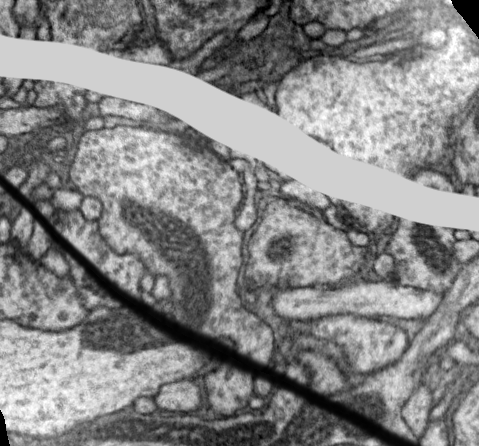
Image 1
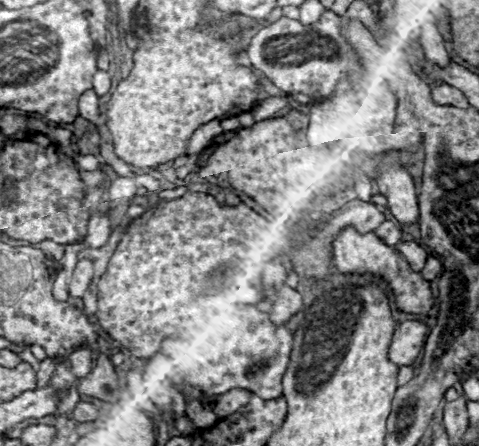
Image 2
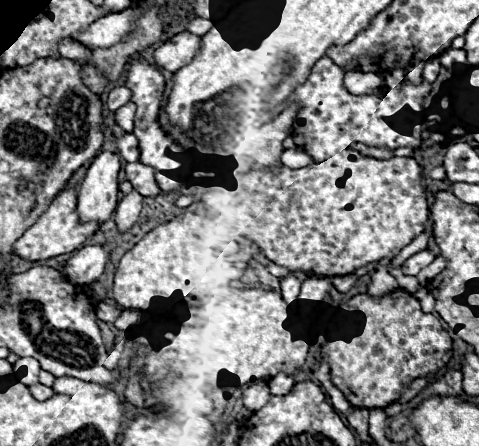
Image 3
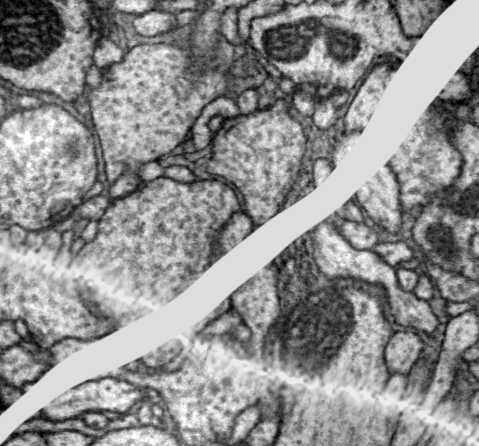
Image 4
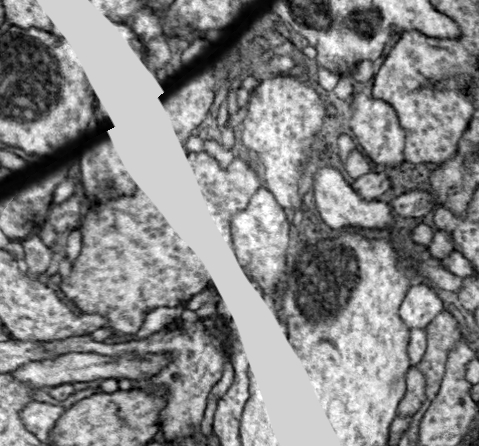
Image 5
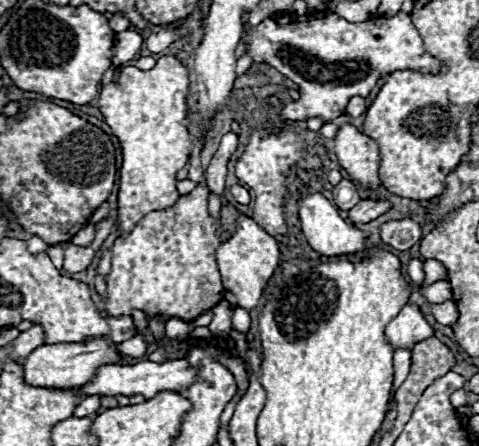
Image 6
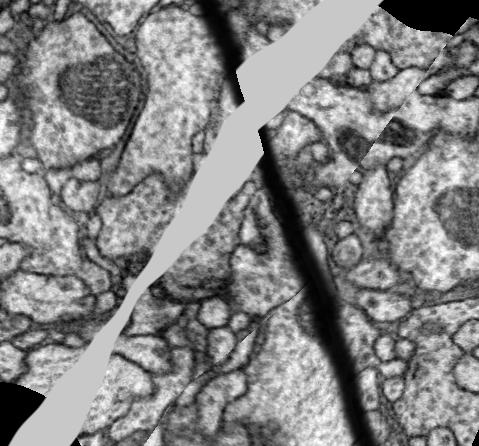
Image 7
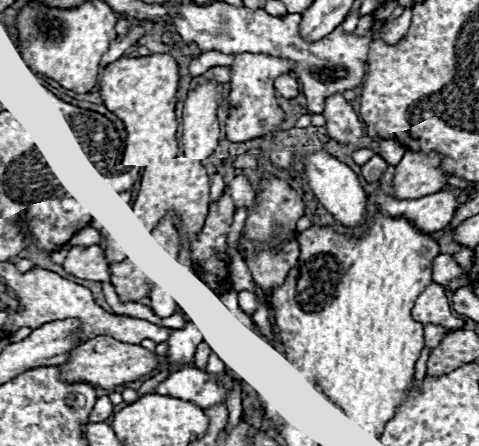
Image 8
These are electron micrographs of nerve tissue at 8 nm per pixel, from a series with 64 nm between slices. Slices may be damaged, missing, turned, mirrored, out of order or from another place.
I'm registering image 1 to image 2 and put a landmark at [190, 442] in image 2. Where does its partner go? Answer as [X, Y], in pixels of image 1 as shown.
[5, 244]

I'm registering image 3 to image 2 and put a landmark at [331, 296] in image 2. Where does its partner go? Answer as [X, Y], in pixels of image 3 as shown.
[220, 135]

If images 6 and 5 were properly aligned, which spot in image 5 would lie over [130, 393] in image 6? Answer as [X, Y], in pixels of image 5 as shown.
[115, 378]

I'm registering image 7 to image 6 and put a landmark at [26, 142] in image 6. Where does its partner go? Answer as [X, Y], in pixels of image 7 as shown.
[58, 60]

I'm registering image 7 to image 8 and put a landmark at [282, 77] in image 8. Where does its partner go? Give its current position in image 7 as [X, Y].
[320, 142]

